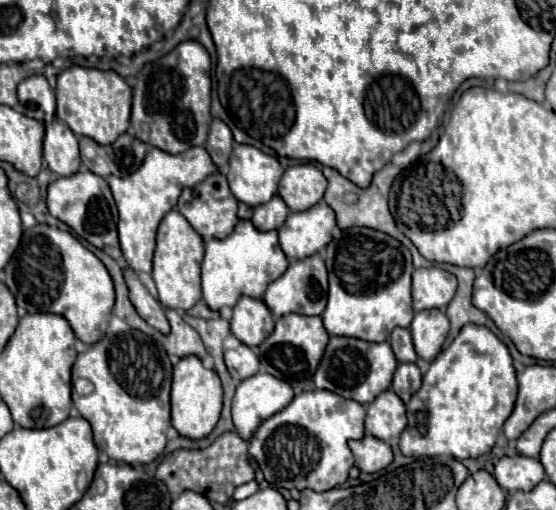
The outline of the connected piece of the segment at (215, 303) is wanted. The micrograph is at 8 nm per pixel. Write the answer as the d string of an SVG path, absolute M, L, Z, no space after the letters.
M238 221L232 235L226 239L208 239L204 247L202 299L212 311L218 311L220 307L234 307L242 295L262 299L266 287L288 267L288 259L278 245L278 233L256 231L250 221Z

